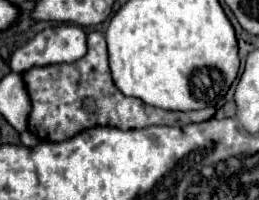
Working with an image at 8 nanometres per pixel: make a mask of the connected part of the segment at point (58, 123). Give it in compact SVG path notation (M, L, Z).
M100 32L88 34L88 52L84 58L72 64L52 64L44 68L30 68L22 72L28 96L32 100L32 112L28 130L44 142L64 142L74 134L94 126L114 126L120 130L146 128L146 126L186 126L192 122L206 122L214 116L214 108L192 112L170 112L144 104L138 98L124 96L112 82L108 68L106 40Z

